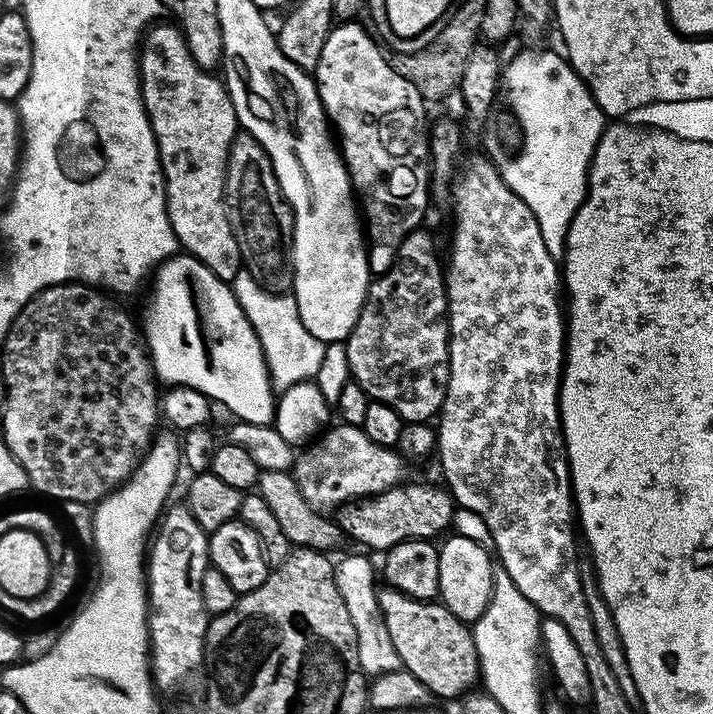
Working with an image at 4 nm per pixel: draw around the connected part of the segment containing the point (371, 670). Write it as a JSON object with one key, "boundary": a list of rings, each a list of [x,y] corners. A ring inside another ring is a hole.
{"boundary":[[[363,553],[352,554],[340,562],[337,561],[336,585],[343,601],[346,602],[346,610],[349,611],[350,620],[354,623],[354,630],[358,639],[359,665],[362,666],[365,675],[380,675],[384,672],[392,672],[401,667],[397,651],[386,631],[384,616],[378,606],[374,582],[374,570],[371,562]]]}

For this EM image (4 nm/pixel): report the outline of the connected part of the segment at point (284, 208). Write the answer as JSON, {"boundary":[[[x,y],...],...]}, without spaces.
{"boundary":[[[237,131],[224,171],[224,209],[238,242],[240,263],[268,292],[287,293],[292,286],[290,241],[292,209],[284,200],[270,158],[248,132]]]}

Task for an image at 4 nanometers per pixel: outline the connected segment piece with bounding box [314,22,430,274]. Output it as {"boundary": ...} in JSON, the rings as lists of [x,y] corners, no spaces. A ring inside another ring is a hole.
{"boundary":[[[340,22],[333,27],[332,31],[328,33],[326,38],[326,46],[322,46],[322,58],[318,58],[318,66],[314,73],[316,81],[316,89],[319,92],[320,101],[323,104],[325,116],[328,117],[329,123],[333,126],[335,133],[339,136],[338,146],[341,150],[341,156],[344,159],[344,164],[347,166],[348,176],[351,178],[353,191],[359,195],[360,210],[362,213],[362,220],[364,223],[364,232],[366,235],[367,249],[368,249],[368,270],[369,273],[379,274],[386,272],[388,267],[394,262],[396,251],[407,232],[417,231],[421,227],[421,220],[426,212],[428,204],[428,172],[424,166],[424,158],[430,152],[430,144],[426,142],[424,134],[424,107],[426,101],[424,97],[418,94],[418,90],[411,82],[409,82],[407,75],[403,71],[395,72],[394,69],[388,65],[386,57],[380,53],[378,45],[372,41],[372,36],[366,29],[360,25],[360,22]]]}

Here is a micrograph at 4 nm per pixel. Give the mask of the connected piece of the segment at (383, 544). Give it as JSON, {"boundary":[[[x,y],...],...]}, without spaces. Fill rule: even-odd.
{"boundary":[[[401,483],[387,488],[377,496],[361,498],[355,502],[341,504],[335,509],[334,519],[345,537],[357,540],[361,549],[373,548],[386,554],[403,540],[432,540],[439,532],[449,531],[454,501],[447,487],[435,488],[432,484]]]}

